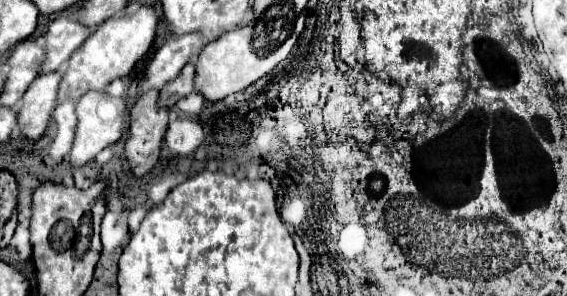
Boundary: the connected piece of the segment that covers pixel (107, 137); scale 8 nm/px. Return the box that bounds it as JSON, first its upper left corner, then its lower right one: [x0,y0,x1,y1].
[71,92,125,166]

